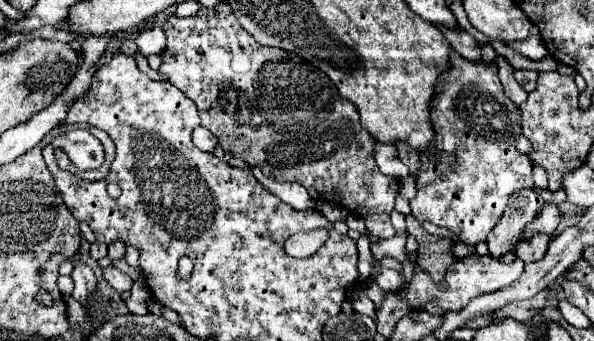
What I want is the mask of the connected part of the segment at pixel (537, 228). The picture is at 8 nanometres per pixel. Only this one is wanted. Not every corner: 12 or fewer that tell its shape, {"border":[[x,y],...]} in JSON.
{"border":[[545,203],[521,231],[519,241],[535,233],[551,235],[561,215],[557,203]]}

